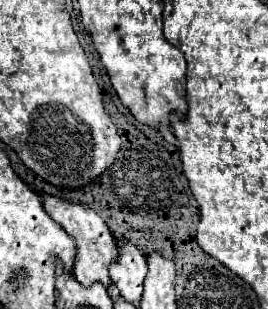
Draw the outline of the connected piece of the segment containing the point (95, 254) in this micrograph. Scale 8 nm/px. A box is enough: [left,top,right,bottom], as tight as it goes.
[41,194,117,286]

